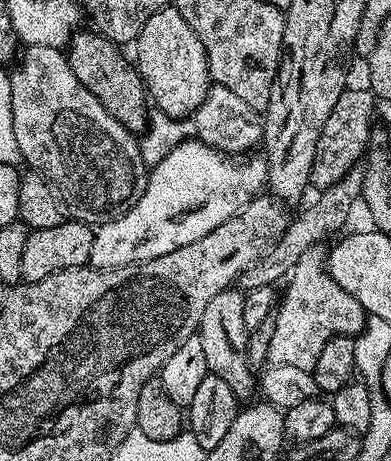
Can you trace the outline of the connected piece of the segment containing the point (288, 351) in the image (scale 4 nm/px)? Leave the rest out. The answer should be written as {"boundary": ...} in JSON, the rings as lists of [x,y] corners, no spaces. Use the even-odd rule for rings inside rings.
{"boundary":[[[313,248],[304,252],[285,283],[286,294],[284,290],[272,318],[275,332],[272,335],[269,361],[273,364],[293,364],[295,368],[313,371],[316,360],[320,358],[320,351],[324,344],[328,344],[328,340],[341,334],[357,336],[366,327],[366,309],[356,296],[344,292],[344,288],[340,288],[340,284],[330,278],[326,258],[320,251]]]}

